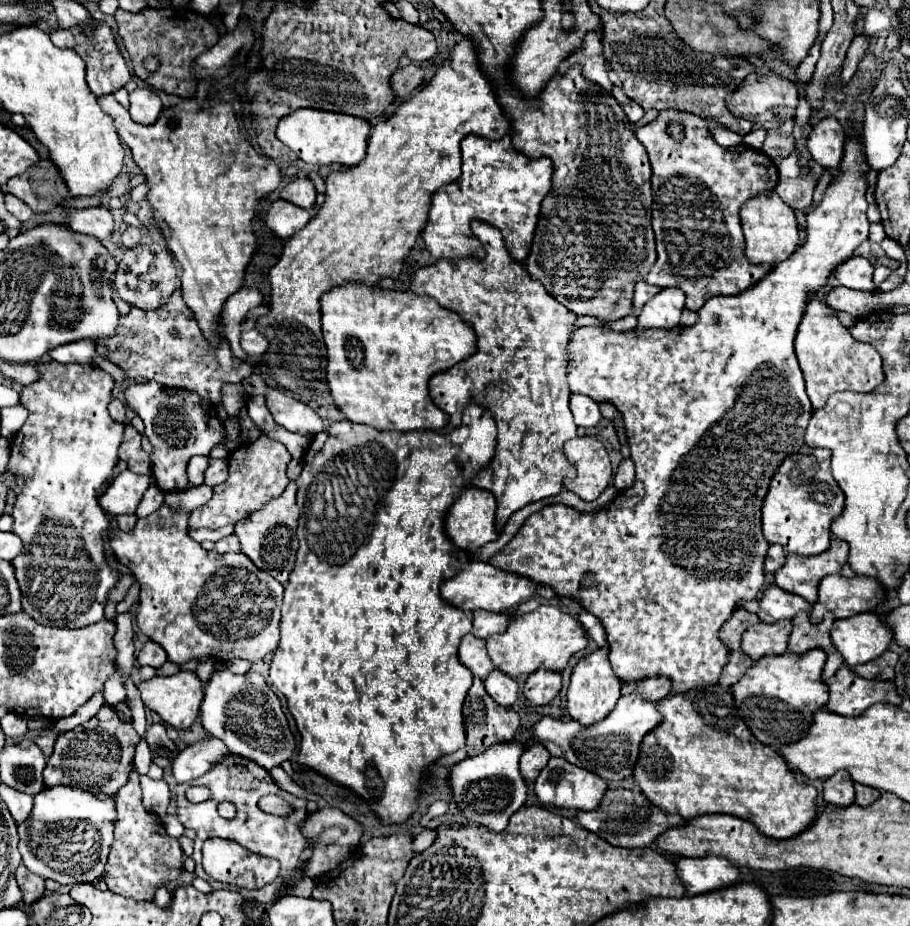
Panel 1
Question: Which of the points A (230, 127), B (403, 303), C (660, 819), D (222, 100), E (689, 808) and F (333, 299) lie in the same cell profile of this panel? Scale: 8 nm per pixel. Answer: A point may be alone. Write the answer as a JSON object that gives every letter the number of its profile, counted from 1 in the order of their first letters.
{"A":1,"B":2,"C":3,"D":1,"E":4,"F":2}

